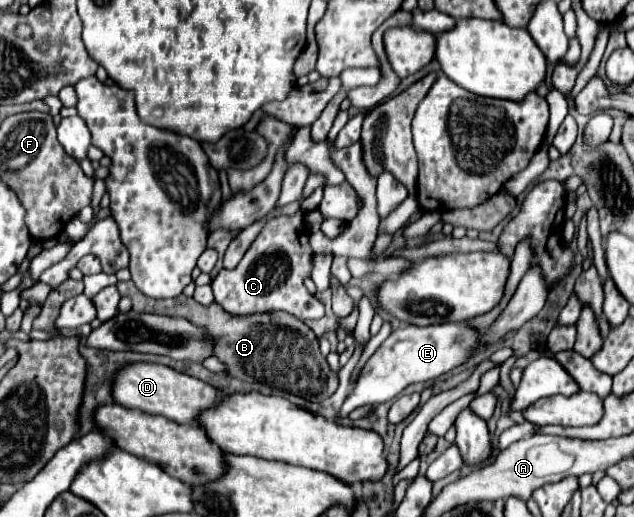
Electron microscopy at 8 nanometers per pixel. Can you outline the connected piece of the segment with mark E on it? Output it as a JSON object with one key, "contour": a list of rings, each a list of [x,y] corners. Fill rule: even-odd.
{"contour":[[[435,324],[435,326],[401,326],[377,348],[377,352],[361,368],[351,394],[347,396],[339,416],[349,416],[363,404],[383,404],[393,400],[403,388],[413,382],[433,380],[451,368],[467,362],[475,354],[477,330],[469,324]]]}

